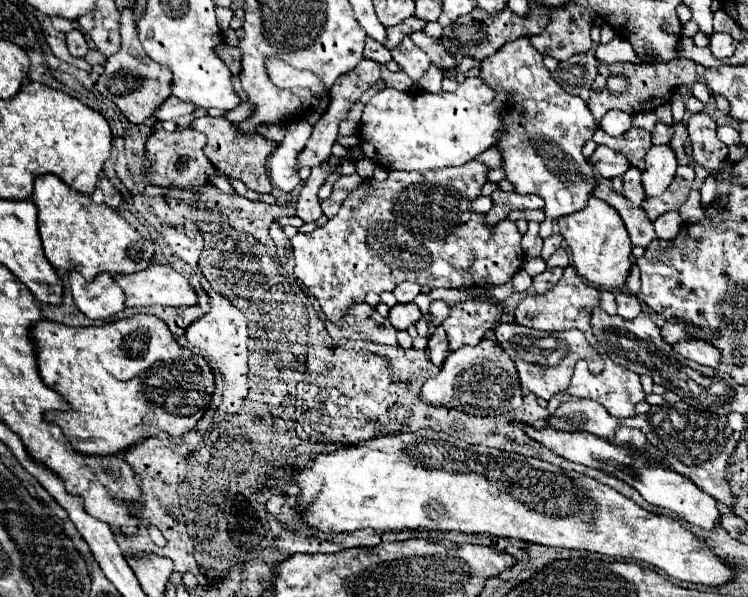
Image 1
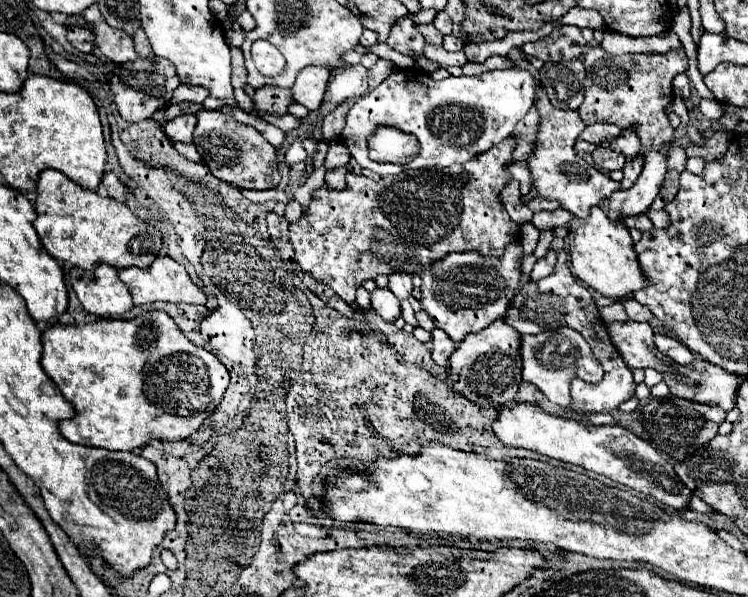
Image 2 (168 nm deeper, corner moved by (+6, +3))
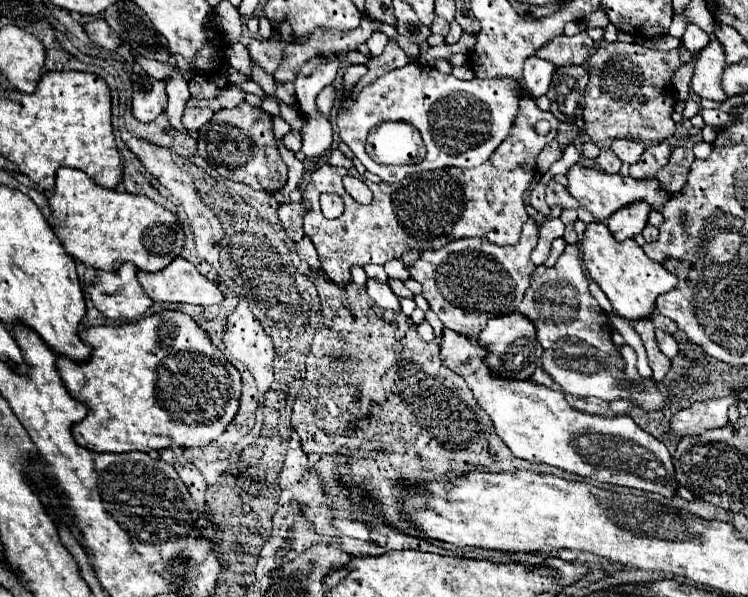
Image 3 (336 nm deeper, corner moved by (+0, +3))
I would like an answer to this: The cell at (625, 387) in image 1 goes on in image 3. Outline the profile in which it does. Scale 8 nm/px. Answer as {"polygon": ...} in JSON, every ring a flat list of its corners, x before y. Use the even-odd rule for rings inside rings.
{"polygon":[[576,244,566,246,566,250,556,260,556,266,546,268,538,266,530,276,530,288,524,294,522,304,516,308,518,314,526,316,534,328,538,342,544,348,550,348,562,336,576,336,588,342,592,348,620,356,618,348,612,342,612,322,608,314,598,306,598,302,588,292,588,276,580,264,580,250]]}

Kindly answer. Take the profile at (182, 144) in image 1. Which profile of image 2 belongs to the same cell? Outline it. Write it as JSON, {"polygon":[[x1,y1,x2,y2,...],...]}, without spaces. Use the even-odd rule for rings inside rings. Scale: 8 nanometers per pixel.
{"polygon":[[182,114,178,118,172,118,166,122,166,136,170,136,172,140,180,140,180,142,192,142,192,132,196,128,196,114]]}

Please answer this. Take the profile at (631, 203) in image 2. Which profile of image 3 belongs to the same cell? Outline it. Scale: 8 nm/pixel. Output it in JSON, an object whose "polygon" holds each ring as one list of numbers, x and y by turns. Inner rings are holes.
{"polygon":[[634,202,630,206,624,206,620,210,616,210,608,220,606,226,610,228,610,232,614,234,616,240,626,240,632,238,636,234,640,234,648,222,648,214,652,212,648,202]]}

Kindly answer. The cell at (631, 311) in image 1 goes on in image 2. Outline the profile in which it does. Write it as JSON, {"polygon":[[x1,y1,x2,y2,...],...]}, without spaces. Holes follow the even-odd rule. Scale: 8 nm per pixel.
{"polygon":[[624,300,622,302,624,304,624,308,626,308,626,314,634,320,634,322,650,322,652,318,654,318,654,314,646,308,646,306,642,306,642,304,638,304,636,300]]}

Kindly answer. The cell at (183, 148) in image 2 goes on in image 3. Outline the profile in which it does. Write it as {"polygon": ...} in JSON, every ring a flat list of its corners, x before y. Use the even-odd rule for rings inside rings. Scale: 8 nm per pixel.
{"polygon":[[172,70,172,78,168,78,166,82,166,92,168,92,168,108,166,108,166,116,170,126,174,126,174,130,185,132,185,128,180,124,182,112,184,112,184,104,190,98,188,92,188,82,184,78,178,78,178,70]]}

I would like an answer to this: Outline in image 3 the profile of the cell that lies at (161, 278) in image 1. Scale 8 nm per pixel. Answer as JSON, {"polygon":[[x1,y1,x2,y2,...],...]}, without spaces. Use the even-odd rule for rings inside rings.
{"polygon":[[176,256,160,272,138,270,138,282,154,302,188,302,208,306,224,300,220,290,182,256]]}

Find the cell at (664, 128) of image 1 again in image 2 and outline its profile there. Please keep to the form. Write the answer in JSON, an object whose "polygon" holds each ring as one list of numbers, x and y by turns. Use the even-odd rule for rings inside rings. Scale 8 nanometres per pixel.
{"polygon":[[592,46,584,54,586,80,584,102,578,110,586,124,608,122,622,130,632,130,646,148,658,148,672,140,674,128,668,122,666,106,672,102,672,80,676,74,688,70,684,48,668,50,664,54,632,54,614,56,606,54,600,46]]}

